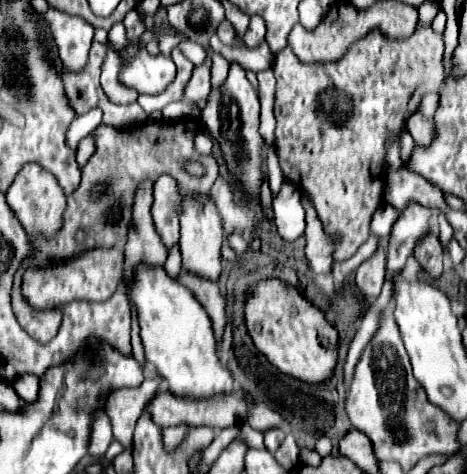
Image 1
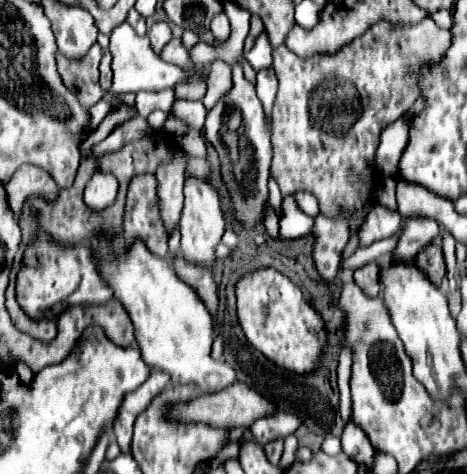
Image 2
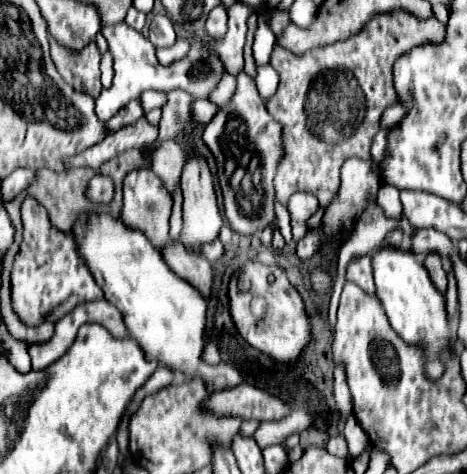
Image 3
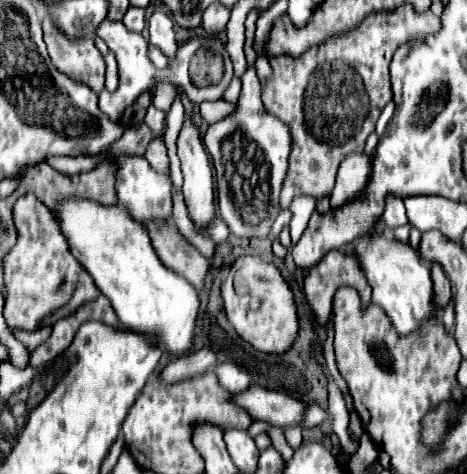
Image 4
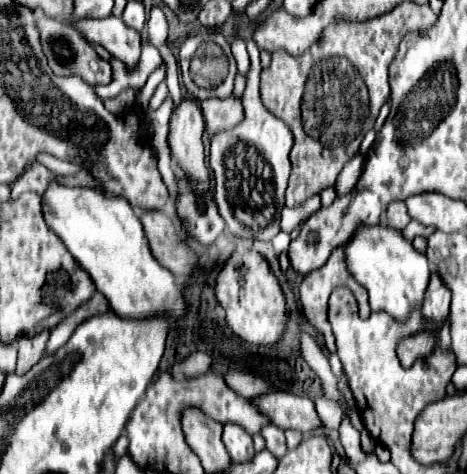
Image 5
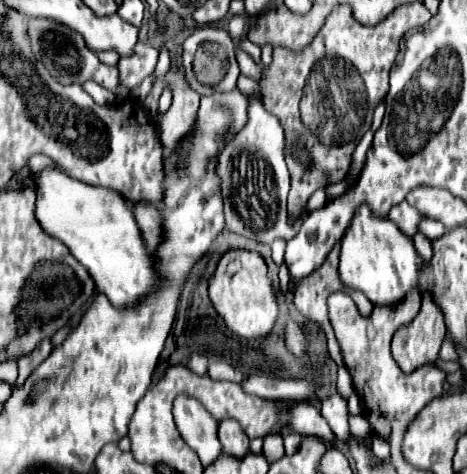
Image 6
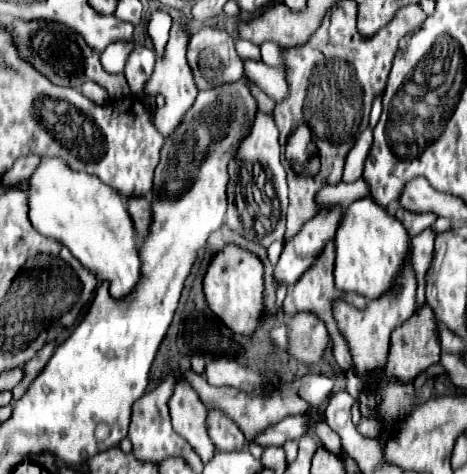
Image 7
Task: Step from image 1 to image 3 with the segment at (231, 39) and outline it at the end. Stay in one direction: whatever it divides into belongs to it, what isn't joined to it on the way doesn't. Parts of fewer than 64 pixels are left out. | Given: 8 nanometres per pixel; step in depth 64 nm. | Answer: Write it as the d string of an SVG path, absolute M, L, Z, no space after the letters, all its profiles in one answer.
M216 6L216 8L208 14L206 32L210 34L210 38L214 38L214 40L224 38L224 34L226 34L226 20L228 20L228 14L226 14L226 8L224 8L224 6Z

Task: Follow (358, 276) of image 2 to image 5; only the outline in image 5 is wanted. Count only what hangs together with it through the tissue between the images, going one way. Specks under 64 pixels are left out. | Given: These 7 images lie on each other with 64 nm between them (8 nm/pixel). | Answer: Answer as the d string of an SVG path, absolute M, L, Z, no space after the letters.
M336 248L336 250L330 254L328 262L326 262L322 268L308 272L308 274L304 276L304 280L300 282L300 288L298 288L298 290L300 290L302 314L306 316L306 320L308 320L316 330L320 330L320 332L324 334L324 338L326 338L326 348L328 348L330 354L336 354L336 344L334 344L334 334L332 334L332 328L330 328L330 322L328 322L328 316L326 316L326 308L328 308L328 296L330 296L330 292L332 292L334 288L338 288L338 286L350 288L352 294L354 294L356 300L358 300L358 306L370 308L370 304L368 304L368 294L364 292L364 288L360 288L360 284L356 284L356 282L348 276L348 272L344 272L344 248Z

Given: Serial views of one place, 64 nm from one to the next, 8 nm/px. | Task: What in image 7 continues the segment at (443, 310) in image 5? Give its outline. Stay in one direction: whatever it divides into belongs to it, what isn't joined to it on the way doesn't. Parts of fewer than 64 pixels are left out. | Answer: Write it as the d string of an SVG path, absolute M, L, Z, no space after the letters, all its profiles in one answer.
M424 306L416 316L406 320L400 328L392 332L390 340L390 350L388 350L388 360L382 368L382 374L388 378L398 378L400 382L408 384L412 382L418 374L426 372L430 366L440 362L440 342L438 342L438 332L436 332L436 318L432 316L432 310Z

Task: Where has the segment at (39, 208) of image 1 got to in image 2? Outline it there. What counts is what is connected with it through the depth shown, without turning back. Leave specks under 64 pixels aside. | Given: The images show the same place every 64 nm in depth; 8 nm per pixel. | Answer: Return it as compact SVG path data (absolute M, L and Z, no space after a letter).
M24 164L8 180L9 183L14 183L14 192L9 191L9 185L6 190L6 184L4 189L8 194L8 204L10 208L18 214L20 208L22 208L22 202L34 194L40 194L44 198L54 198L56 192L58 192L58 186L56 182L52 180L52 176L48 172L44 172L42 168L36 168L36 166L30 166L30 164Z

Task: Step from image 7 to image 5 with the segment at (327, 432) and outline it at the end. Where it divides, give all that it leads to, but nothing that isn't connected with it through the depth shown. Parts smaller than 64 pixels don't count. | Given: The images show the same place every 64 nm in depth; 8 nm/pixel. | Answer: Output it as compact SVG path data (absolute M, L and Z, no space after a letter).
M270 392L254 398L254 404L270 416L272 424L282 430L310 432L322 428L314 402L308 396L298 396L292 392Z

